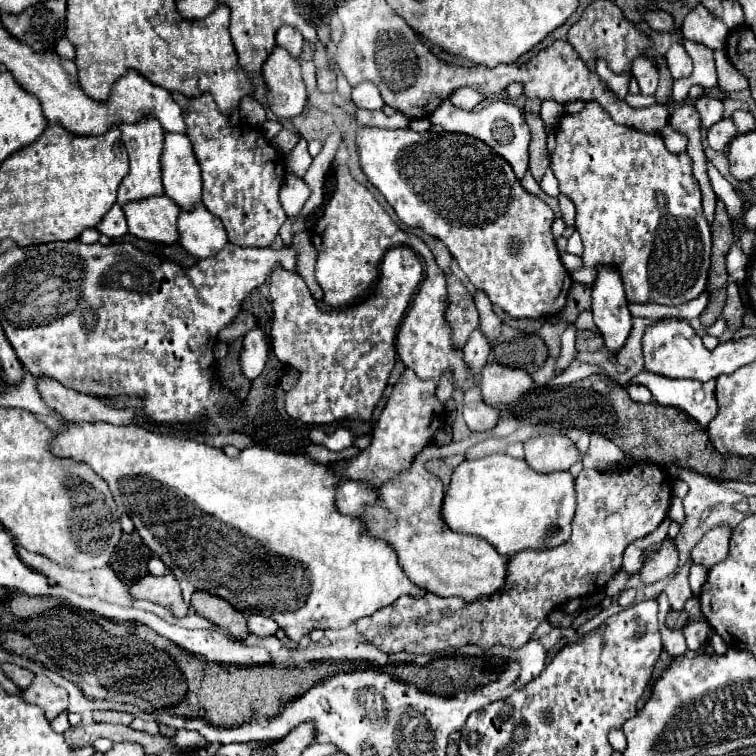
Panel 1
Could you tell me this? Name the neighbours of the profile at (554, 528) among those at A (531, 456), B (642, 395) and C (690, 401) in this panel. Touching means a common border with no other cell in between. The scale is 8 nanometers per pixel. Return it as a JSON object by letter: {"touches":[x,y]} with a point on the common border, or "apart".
{"A":{"touches":[540,471]},"B":"apart","C":"apart"}

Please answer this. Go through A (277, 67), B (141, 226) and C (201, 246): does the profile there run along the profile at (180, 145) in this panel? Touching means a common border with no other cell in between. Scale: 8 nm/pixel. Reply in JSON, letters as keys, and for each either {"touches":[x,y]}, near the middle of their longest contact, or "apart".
{"A":"apart","B":{"touches":[172,200]},"C":{"touches":[192,207]}}

